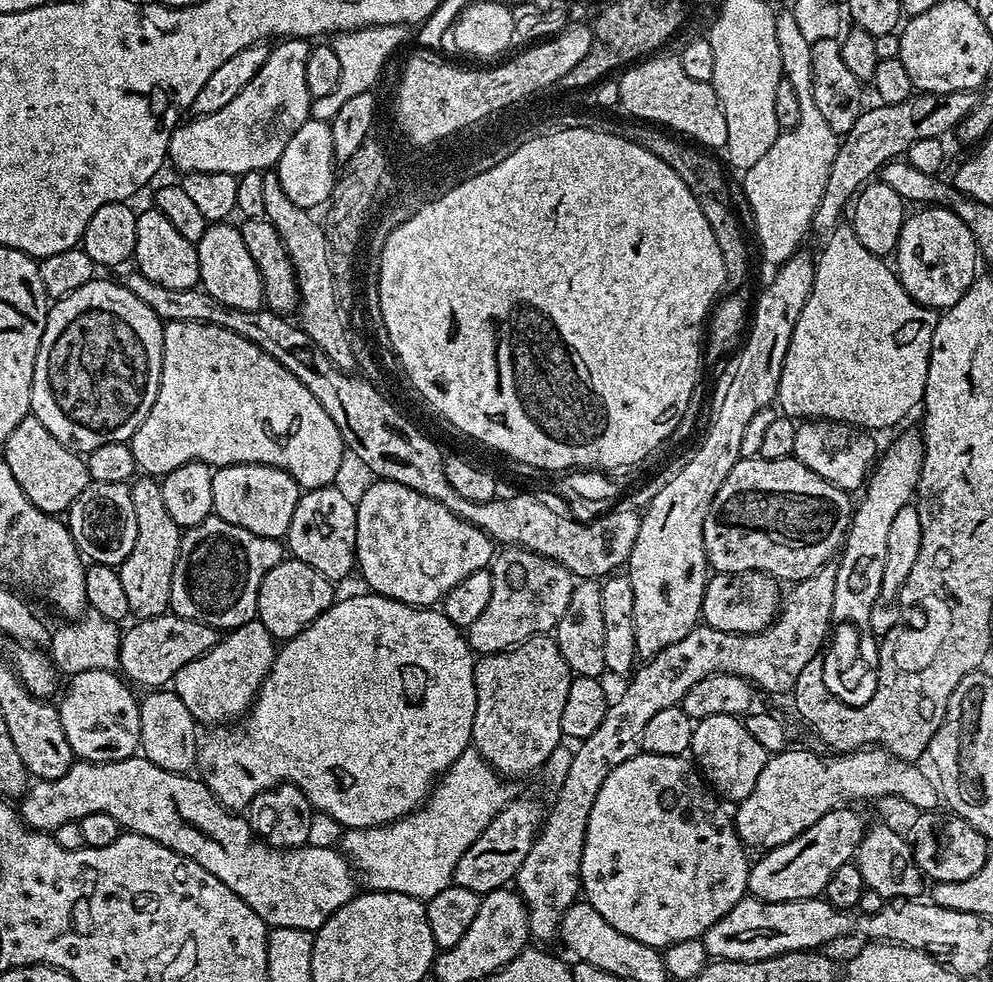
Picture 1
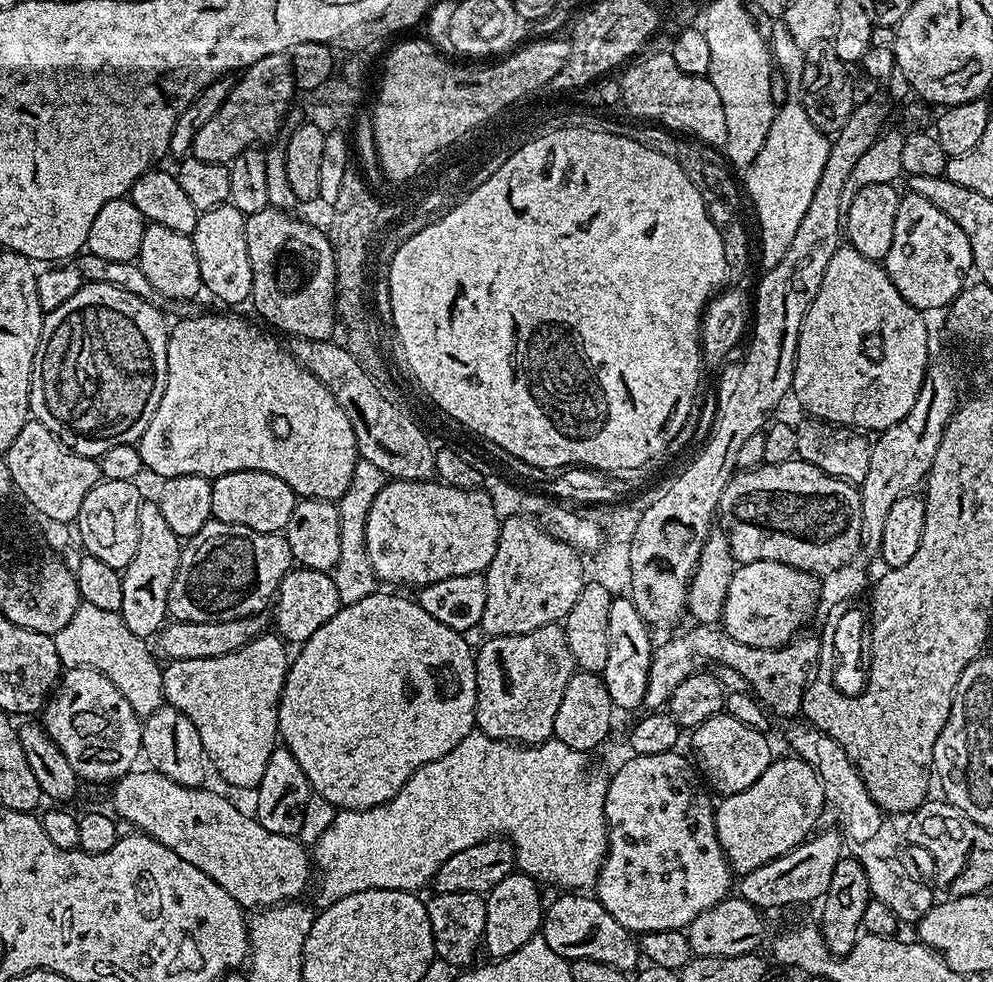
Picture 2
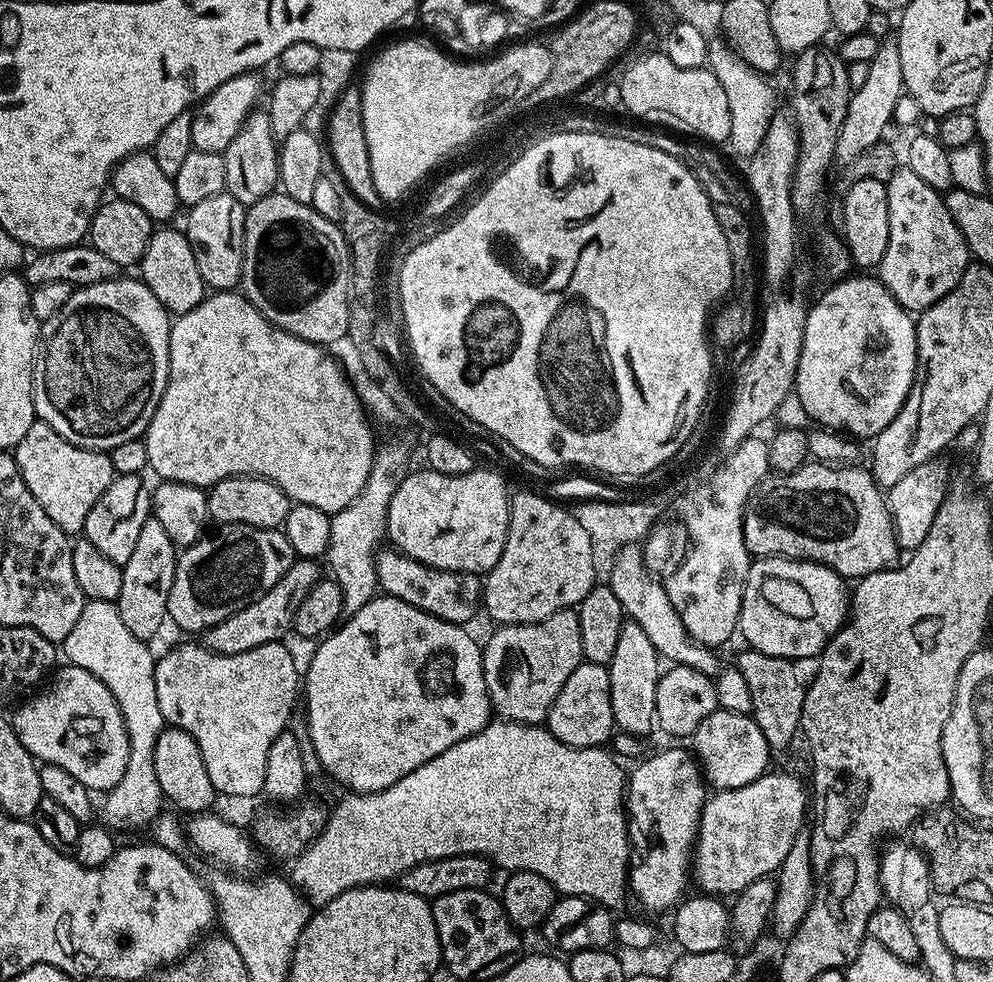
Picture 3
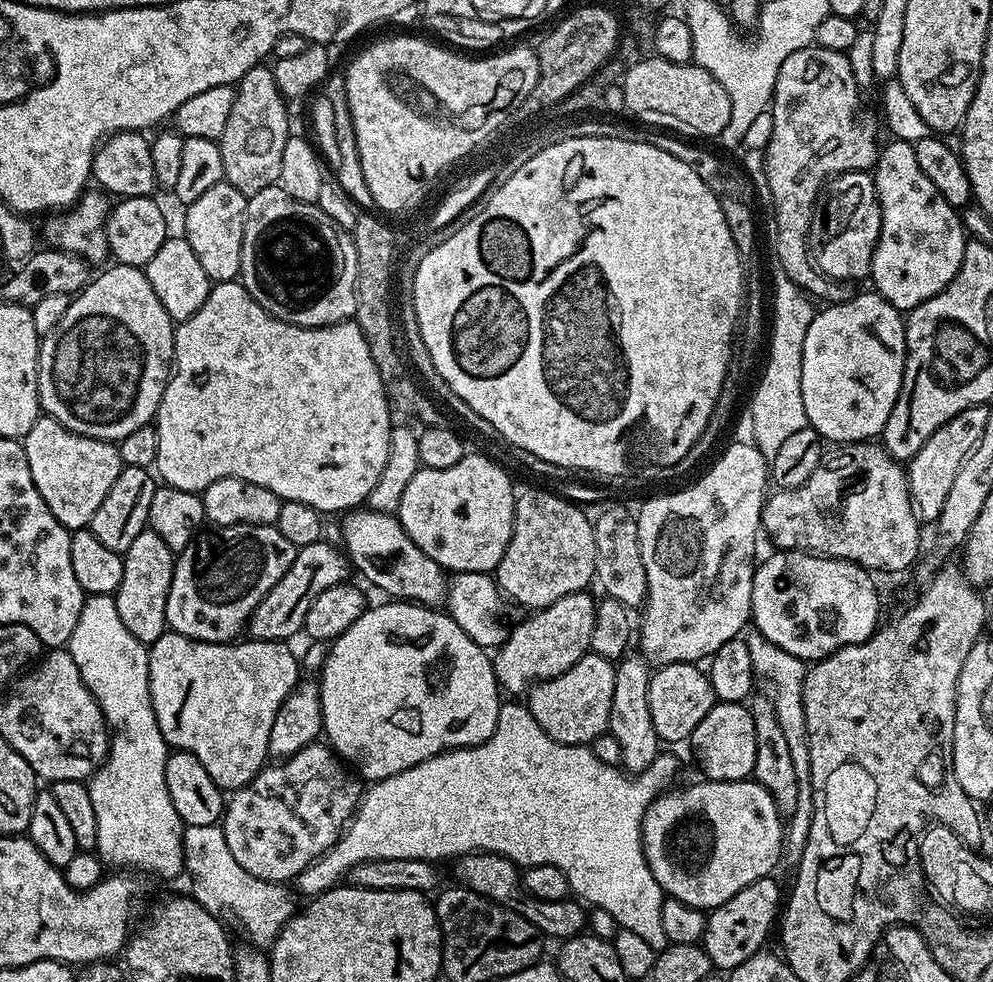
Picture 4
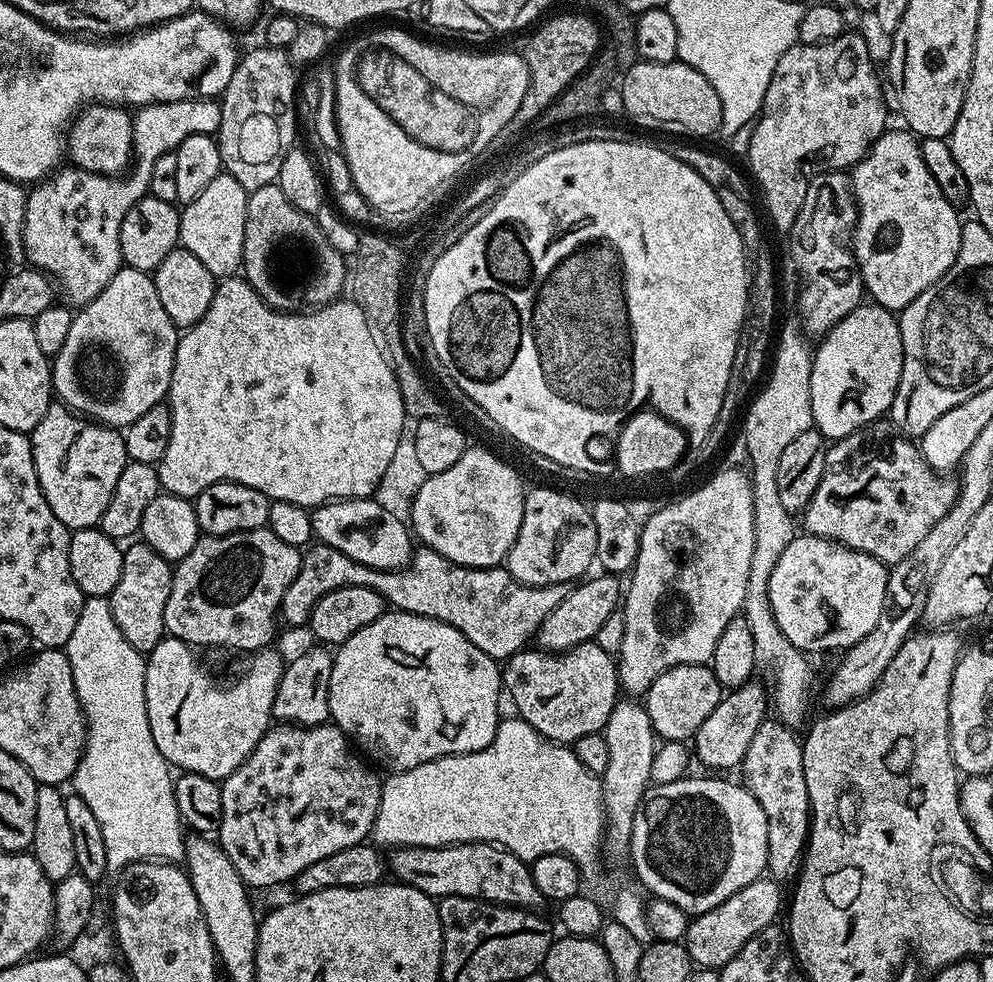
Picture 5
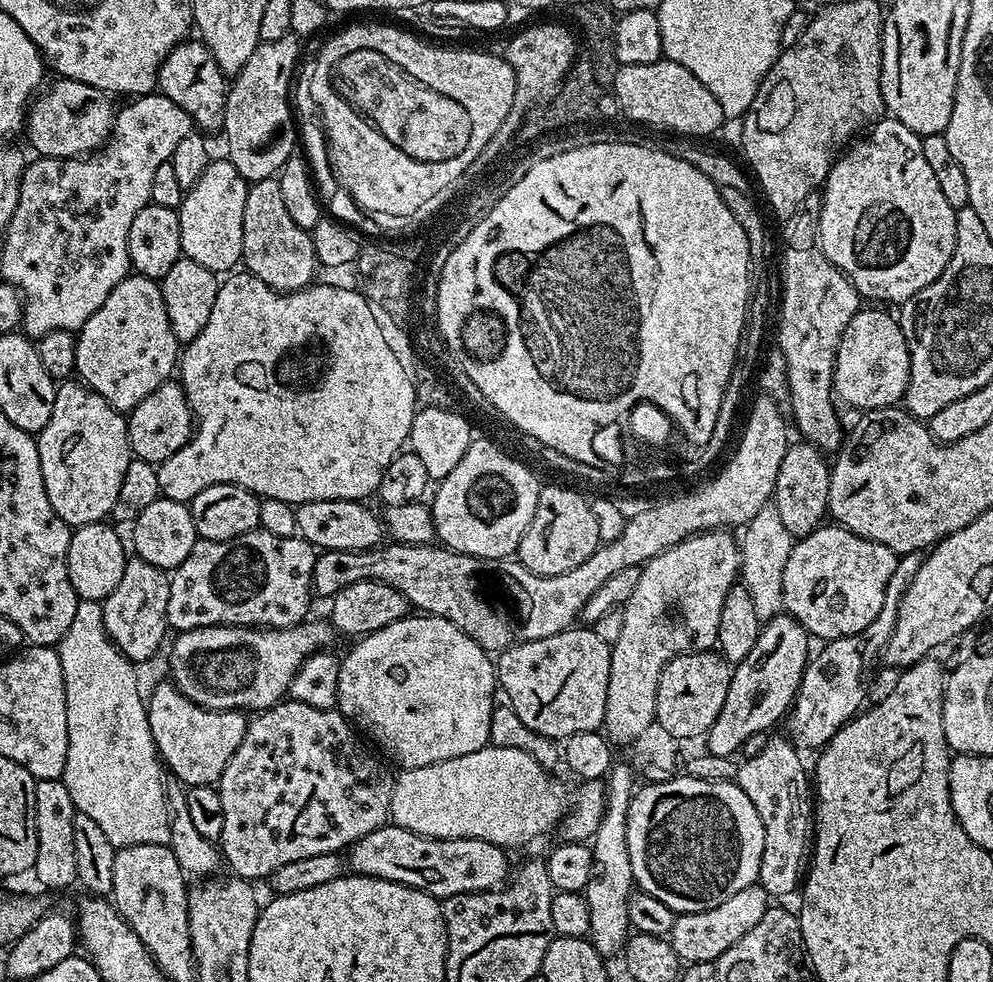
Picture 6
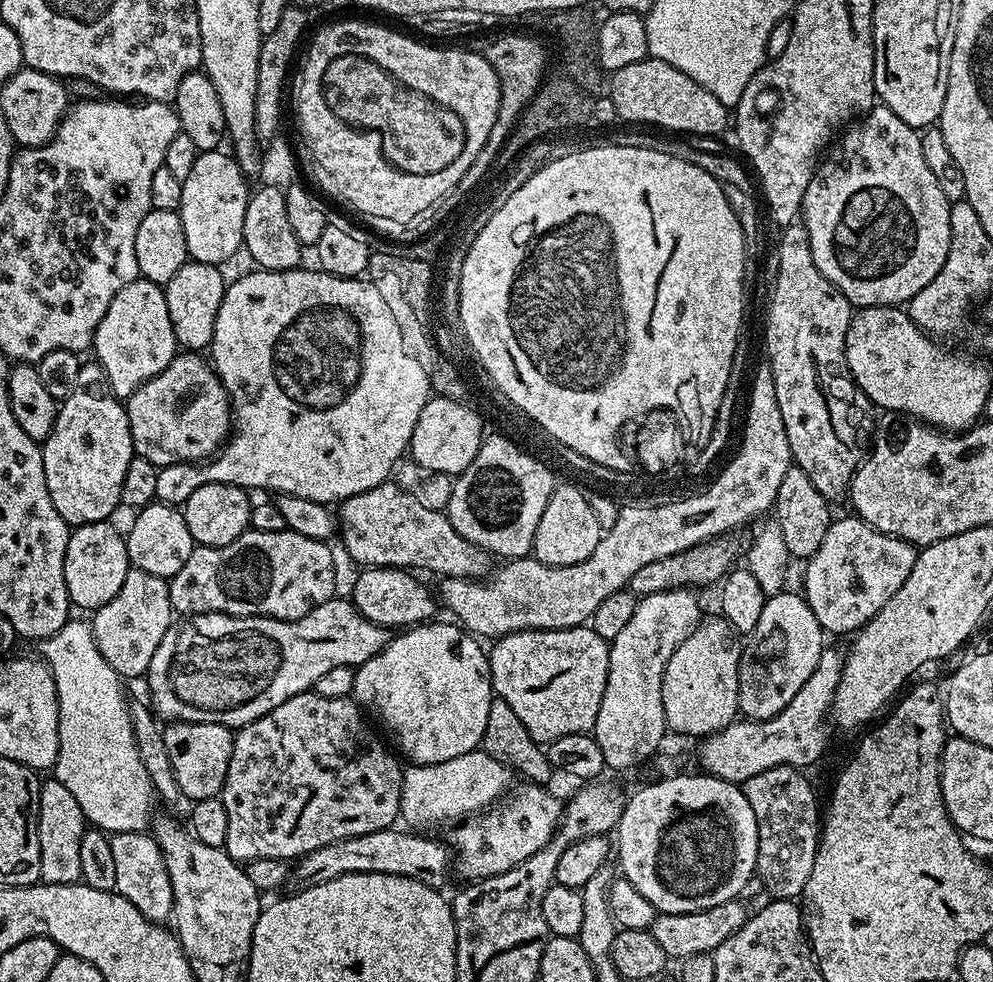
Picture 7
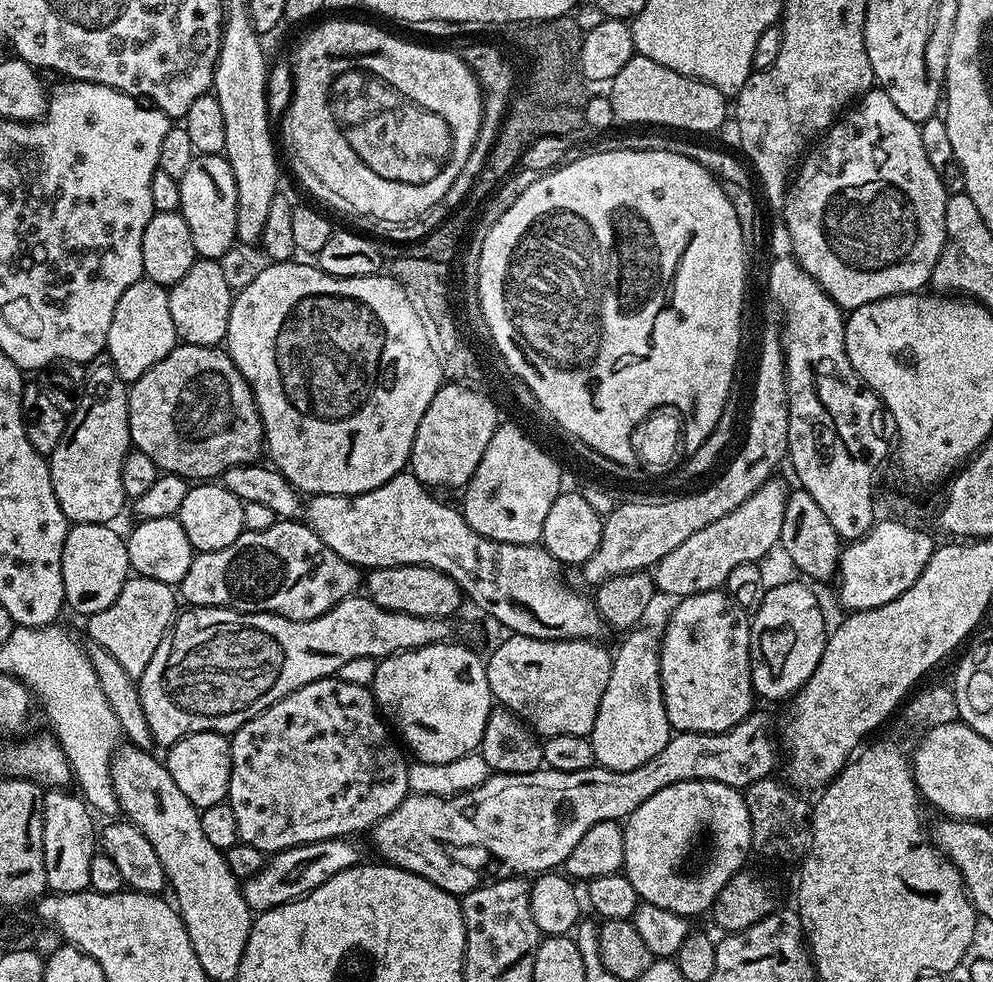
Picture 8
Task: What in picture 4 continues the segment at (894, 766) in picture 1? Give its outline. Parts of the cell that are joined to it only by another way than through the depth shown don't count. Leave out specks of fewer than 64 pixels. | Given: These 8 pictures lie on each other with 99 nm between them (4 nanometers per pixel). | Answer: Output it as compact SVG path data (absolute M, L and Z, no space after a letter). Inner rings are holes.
M755 779L703 783L692 784L681 792L668 790L657 796L648 805L640 833L644 839L644 857L664 893L671 899L686 902L691 908L711 910L734 898L734 894L750 886L750 882L769 875L771 868L781 863L786 824L776 809L774 798Z

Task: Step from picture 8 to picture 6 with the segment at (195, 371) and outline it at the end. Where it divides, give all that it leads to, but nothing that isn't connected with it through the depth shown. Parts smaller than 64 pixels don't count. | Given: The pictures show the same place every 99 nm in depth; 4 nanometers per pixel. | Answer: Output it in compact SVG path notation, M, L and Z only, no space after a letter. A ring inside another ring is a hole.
M169 382L158 386L154 394L146 394L138 406L127 413L128 447L137 460L144 460L148 464L159 465L170 454L182 450L194 431L194 417L188 399L184 396L184 387L179 382Z

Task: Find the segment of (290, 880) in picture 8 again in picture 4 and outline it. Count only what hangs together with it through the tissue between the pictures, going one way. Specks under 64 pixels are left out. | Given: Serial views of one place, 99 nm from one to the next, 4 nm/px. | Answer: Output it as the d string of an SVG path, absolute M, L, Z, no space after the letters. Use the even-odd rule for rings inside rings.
M470 852L455 861L456 876L463 887L470 891L493 900L495 904L501 904L509 908L511 912L517 912L522 918L526 918L540 932L541 937L553 936L556 942L563 942L572 936L581 935L586 928L586 908L579 899L569 898L558 902L546 902L534 898L524 890L522 872L517 865L496 852Z

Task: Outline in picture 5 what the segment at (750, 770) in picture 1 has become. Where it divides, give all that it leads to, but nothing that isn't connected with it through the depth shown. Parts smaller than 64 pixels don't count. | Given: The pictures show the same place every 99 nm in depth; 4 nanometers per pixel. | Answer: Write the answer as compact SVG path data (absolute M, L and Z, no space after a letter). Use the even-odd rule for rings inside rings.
M749 682L742 687L721 695L718 706L714 706L714 714L698 726L694 737L694 756L701 760L708 768L739 769L744 761L746 746L754 739L758 726L770 712L770 696L763 683ZM764 687L764 688L763 688ZM696 744L696 748L695 748Z

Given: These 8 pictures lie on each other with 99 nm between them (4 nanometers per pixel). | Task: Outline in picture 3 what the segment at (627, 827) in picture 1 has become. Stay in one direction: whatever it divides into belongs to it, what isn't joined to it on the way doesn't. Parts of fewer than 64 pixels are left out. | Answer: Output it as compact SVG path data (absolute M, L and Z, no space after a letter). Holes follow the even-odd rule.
M687 747L668 748L665 752L645 755L626 776L624 810L628 818L628 847L630 867L628 887L630 896L648 912L664 912L675 909L685 895L684 887L690 884L690 865L696 843L696 831L700 828L700 815L706 799L706 781L702 769Z

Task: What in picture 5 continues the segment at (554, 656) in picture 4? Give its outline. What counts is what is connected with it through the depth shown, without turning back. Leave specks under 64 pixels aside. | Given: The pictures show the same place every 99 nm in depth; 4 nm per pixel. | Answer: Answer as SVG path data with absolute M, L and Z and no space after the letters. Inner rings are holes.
M616 574L589 575L565 591L562 602L550 610L550 614L536 633L534 640L543 651L569 652L574 646L595 641L598 629L610 614L622 604L622 580Z

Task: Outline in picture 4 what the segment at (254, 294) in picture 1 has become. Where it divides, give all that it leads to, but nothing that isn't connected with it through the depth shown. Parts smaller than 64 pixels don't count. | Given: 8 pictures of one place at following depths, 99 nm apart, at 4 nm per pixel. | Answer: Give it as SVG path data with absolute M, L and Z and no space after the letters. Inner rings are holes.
M221 182L210 186L202 198L187 205L184 216L183 235L190 242L190 250L198 254L202 270L206 270L209 280L236 280L240 275L240 255L242 254L242 234L248 197L243 196L234 186Z

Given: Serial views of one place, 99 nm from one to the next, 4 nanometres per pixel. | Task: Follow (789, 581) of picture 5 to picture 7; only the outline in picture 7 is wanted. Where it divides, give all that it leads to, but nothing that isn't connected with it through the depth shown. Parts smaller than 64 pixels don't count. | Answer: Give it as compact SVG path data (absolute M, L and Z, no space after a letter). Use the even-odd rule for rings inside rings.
M855 514L847 515L841 520L840 517L833 519L832 525L826 530L826 538L822 538L822 546L818 546L813 556L807 557L805 564L808 565L804 568L802 595L810 610L814 610L814 618L818 618L828 634L852 634L863 628L867 620L874 618L874 614L878 614L878 610L882 610L882 606L886 606L886 602L890 602L890 598L898 594L902 582L910 578L910 570L914 570L916 561L917 549L913 545L890 534L882 534Z

